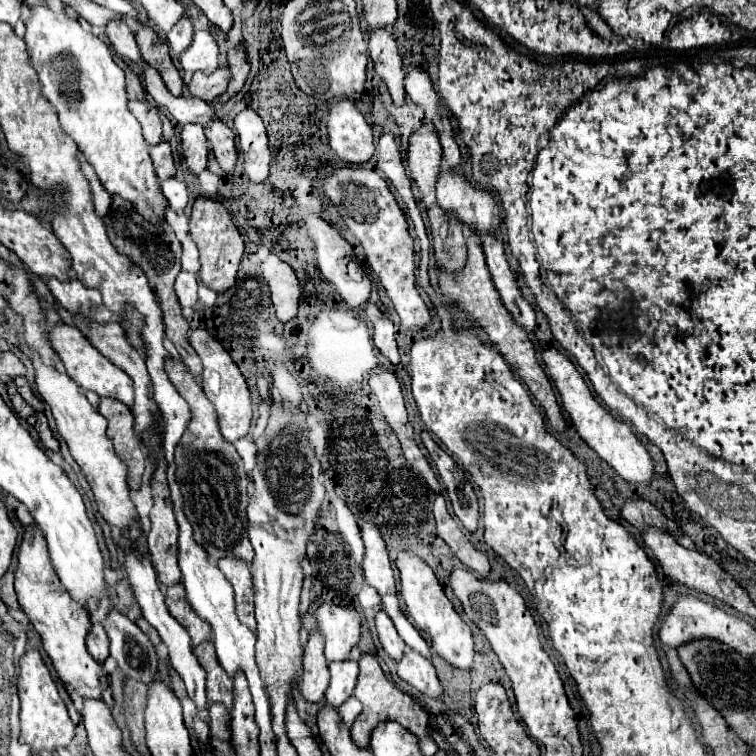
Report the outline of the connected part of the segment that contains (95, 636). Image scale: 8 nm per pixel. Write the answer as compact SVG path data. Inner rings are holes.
M92 624L90 632L86 636L86 648L94 656L94 660L98 660L98 662L104 662L108 658L110 640L108 640L108 636L100 624Z

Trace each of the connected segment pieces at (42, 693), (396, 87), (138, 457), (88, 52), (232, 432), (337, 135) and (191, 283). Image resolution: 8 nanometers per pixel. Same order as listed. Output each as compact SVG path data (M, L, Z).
M28 650L20 658L20 678L18 678L18 692L20 692L20 742L28 744L34 752L42 750L56 750L68 746L74 738L74 724L68 716L66 704L58 694L58 688L42 662L38 650Z
M374 30L370 34L368 50L370 50L370 56L374 60L376 74L386 84L394 104L402 106L406 102L404 68L402 68L402 58L400 58L400 52L398 52L398 44L392 38L390 30Z
M100 398L98 412L108 420L108 438L114 442L114 450L128 466L128 486L138 490L146 468L146 450L134 432L134 416L126 404L114 398Z
M32 6L30 18L26 22L26 52L32 68L38 72L38 80L42 86L42 96L54 106L62 132L68 134L78 150L86 156L86 160L96 170L102 186L110 194L120 194L124 200L132 202L136 212L148 218L152 224L164 218L164 200L158 186L158 178L148 154L148 144L142 138L142 130L138 120L126 108L126 90L124 90L124 72L114 64L110 48L92 32L84 30L78 20L72 20L66 12L54 12L48 6Z
M194 330L190 336L190 344L196 350L196 354L202 358L204 372L202 372L202 388L208 396L208 400L216 406L218 412L218 422L220 422L220 432L228 442L236 442L244 436L248 436L254 410L252 410L252 396L248 390L248 384L244 376L240 374L238 366L232 362L230 354L216 342L206 330Z
M338 100L326 112L328 144L340 160L348 164L364 164L374 152L372 128L354 102Z
M180 272L178 278L176 278L176 296L178 296L182 308L196 304L196 300L198 300L196 290L198 290L196 276L190 274L190 272Z

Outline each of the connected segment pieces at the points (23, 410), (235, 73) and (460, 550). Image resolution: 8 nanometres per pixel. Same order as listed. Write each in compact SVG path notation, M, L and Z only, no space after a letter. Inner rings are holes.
M8 382L8 396L10 396L12 406L14 406L14 410L16 410L16 414L18 414L20 418L30 418L30 416L34 414L32 406L28 406L28 404L22 400L22 396L16 392L16 388L14 388L12 382Z
M232 48L228 52L228 64L230 64L230 70L232 70L232 82L228 86L228 92L224 92L220 98L214 100L214 108L218 108L220 104L224 104L226 100L230 100L232 96L236 96L240 92L240 88L244 86L246 82L246 76L248 76L248 70L250 70L250 64L246 62L244 54L238 50L238 48Z
M440 494L436 496L436 502L434 502L434 518L436 518L436 526L438 526L438 536L450 546L454 556L466 568L478 572L480 576L488 576L488 572L490 572L488 558L472 546L472 542L464 534L462 526L446 510L446 502Z

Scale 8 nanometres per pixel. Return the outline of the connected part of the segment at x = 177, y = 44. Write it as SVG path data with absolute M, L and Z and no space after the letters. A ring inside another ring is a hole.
M182 16L174 24L174 28L166 34L166 40L168 40L168 46L170 46L172 54L180 54L182 50L186 50L192 42L192 34L194 34L192 22L188 20L188 16Z

